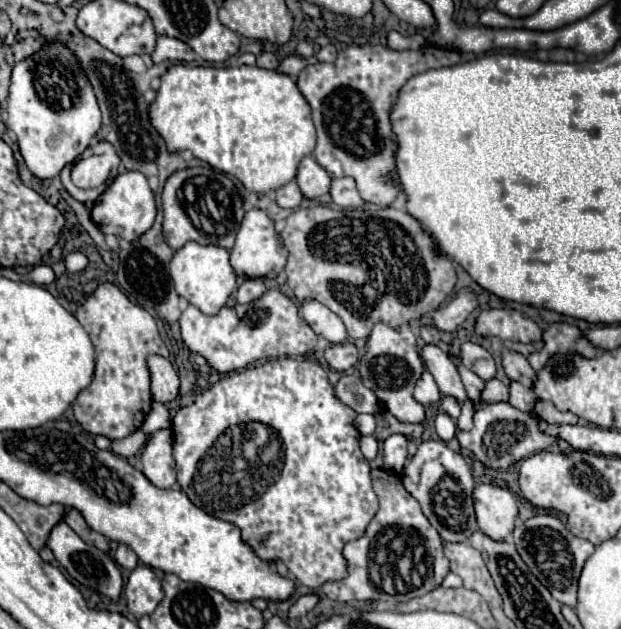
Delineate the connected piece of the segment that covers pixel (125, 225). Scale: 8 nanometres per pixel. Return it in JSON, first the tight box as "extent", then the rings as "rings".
{"extent":[92,173,156,241],"rings":[[[122,173],[112,181],[112,185],[100,195],[100,201],[92,207],[92,221],[104,235],[116,235],[126,241],[138,241],[156,219],[154,193],[148,187],[148,181],[142,173]]]}

